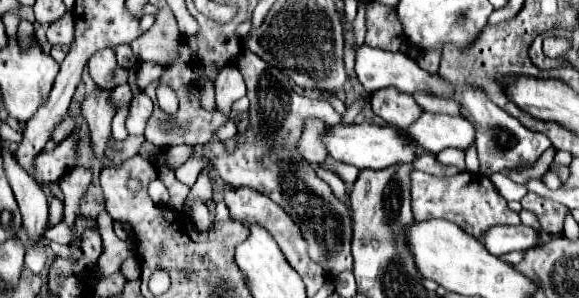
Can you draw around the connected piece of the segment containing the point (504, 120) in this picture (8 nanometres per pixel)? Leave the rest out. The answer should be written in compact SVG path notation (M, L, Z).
M454 86L456 90L456 102L462 106L464 118L468 118L476 128L476 148L478 148L478 160L480 160L480 172L484 176L492 176L496 172L508 172L514 170L526 162L536 162L544 150L550 148L550 140L544 134L536 134L528 128L524 128L516 118L508 116L504 110L500 110L482 90L478 88L462 88Z

